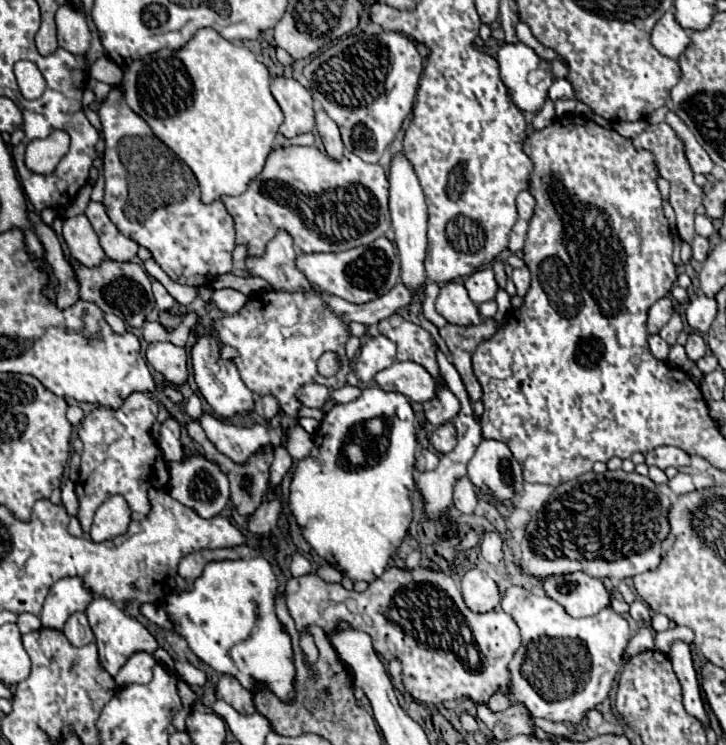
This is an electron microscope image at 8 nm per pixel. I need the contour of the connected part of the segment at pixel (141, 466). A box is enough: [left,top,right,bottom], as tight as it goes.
[75,392,169,534]

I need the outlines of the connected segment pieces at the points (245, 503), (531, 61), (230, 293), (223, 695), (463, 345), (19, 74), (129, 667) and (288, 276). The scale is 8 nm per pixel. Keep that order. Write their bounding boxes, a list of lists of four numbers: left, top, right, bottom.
[[187,422,273,516],[497,42,553,112],[211,290,247,314],[215,674,255,714],[439,320,495,402],[14,60,46,99],[115,652,149,688],[245,230,313,290]]

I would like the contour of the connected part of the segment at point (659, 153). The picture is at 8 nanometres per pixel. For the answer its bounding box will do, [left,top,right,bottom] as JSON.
[633,122,703,242]

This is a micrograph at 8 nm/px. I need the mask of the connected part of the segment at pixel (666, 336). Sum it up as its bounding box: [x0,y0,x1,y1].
[659,312,683,346]

